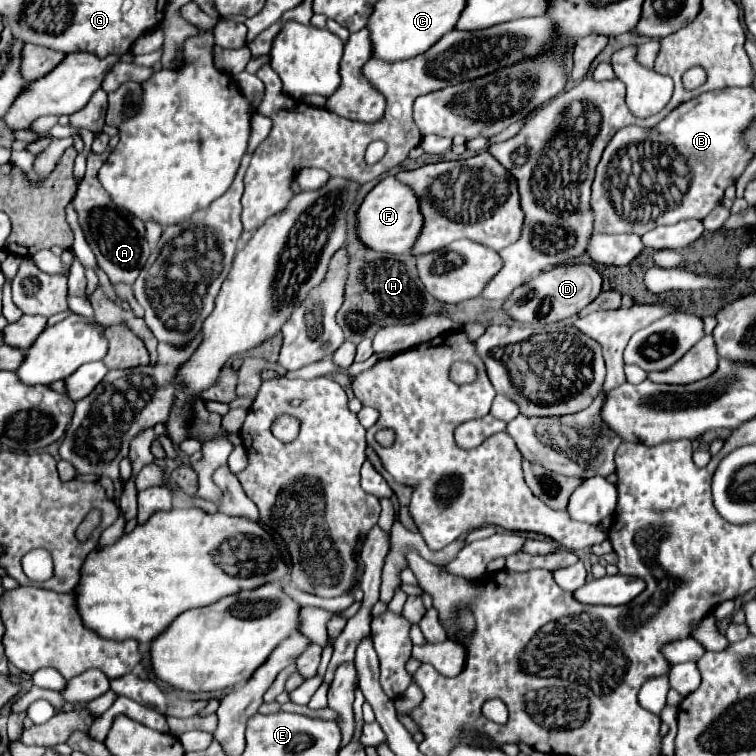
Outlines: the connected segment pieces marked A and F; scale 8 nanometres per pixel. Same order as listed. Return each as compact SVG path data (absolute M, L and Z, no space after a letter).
M109 152L89 154L87 172L85 172L83 182L79 184L79 190L77 190L77 196L73 200L73 206L79 212L79 224L81 224L83 232L85 232L85 236L87 236L87 242L89 242L91 250L97 256L97 264L107 272L109 280L113 284L117 284L117 282L133 284L135 278L139 276L141 268L145 266L145 262L147 262L147 258L151 254L151 248L149 248L149 242L145 240L145 224L143 224L143 220L133 216L133 214L129 214L129 212L125 212L125 210L119 210L111 202L111 196L103 190L99 178L97 178L101 162L105 162L107 156L109 156Z
M395 176L383 178L363 200L357 212L357 232L365 246L389 252L389 254L409 254L423 230L423 214L419 210L419 198L411 186L399 182Z

